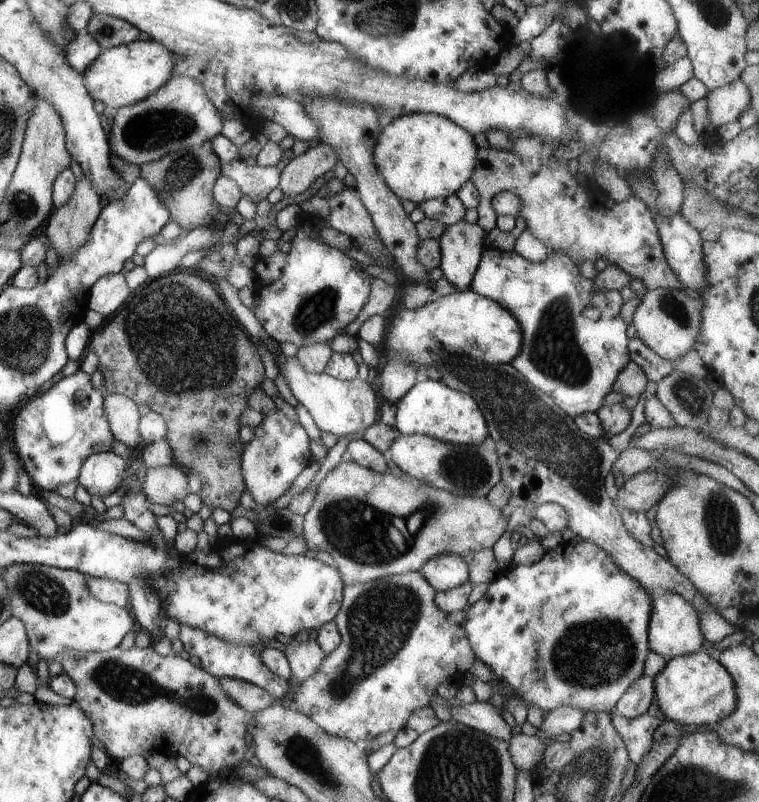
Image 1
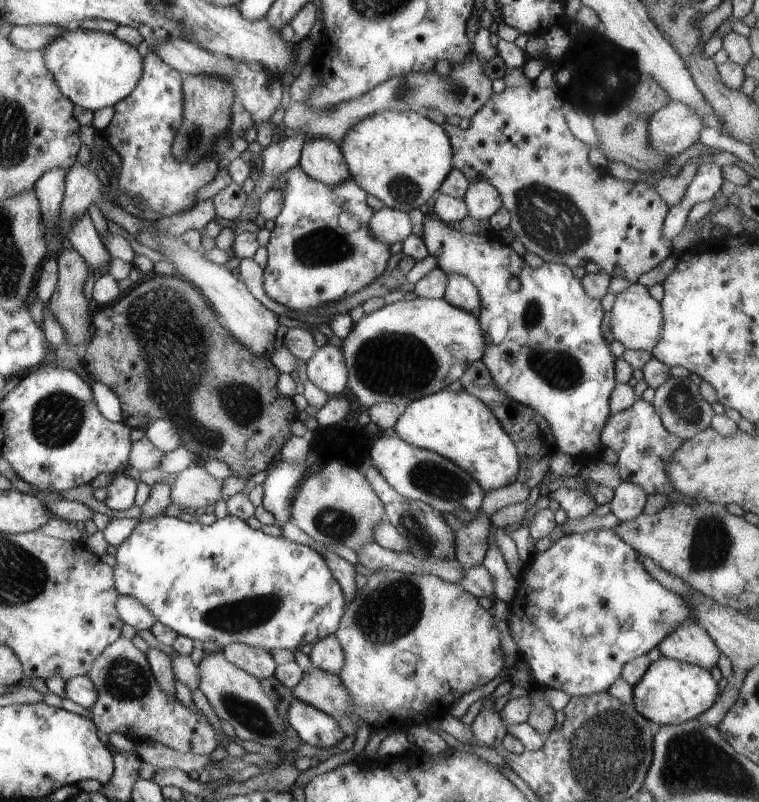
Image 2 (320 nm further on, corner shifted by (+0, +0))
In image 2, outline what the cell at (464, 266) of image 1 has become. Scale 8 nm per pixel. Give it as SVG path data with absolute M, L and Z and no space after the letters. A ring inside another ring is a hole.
M447 275L447 287L443 299L474 316L478 316L481 309L479 292L465 276Z

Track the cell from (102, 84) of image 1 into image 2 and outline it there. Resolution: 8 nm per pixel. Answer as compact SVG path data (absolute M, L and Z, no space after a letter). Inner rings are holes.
M80 26L77 29L64 29L42 52L61 92L76 106L92 112L113 107L128 96L137 86L144 70L144 58L136 47L120 40L113 33L83 29Z

